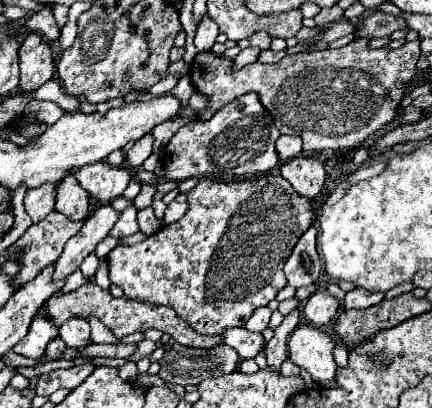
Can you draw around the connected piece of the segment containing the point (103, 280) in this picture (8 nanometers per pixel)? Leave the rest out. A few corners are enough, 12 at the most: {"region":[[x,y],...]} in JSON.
{"region":[[107,257],[100,259],[100,266],[94,275],[95,282],[109,289]]}

